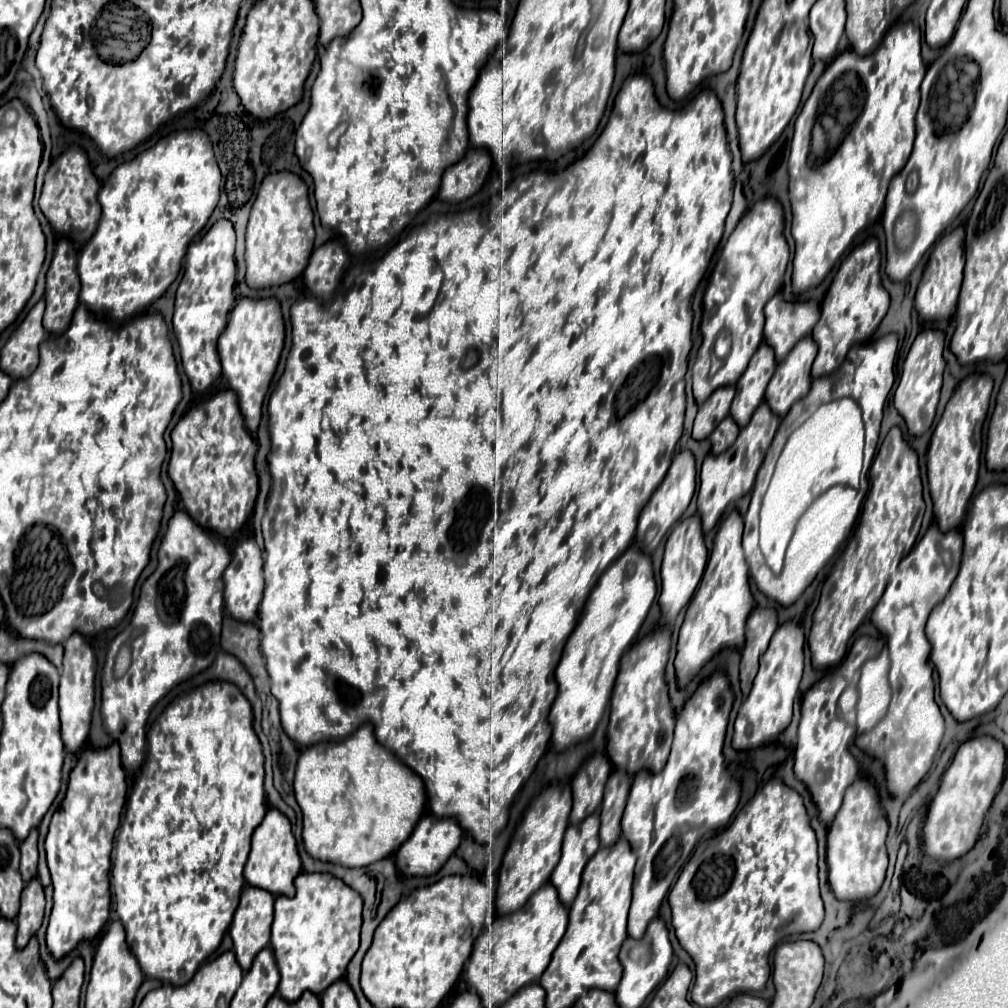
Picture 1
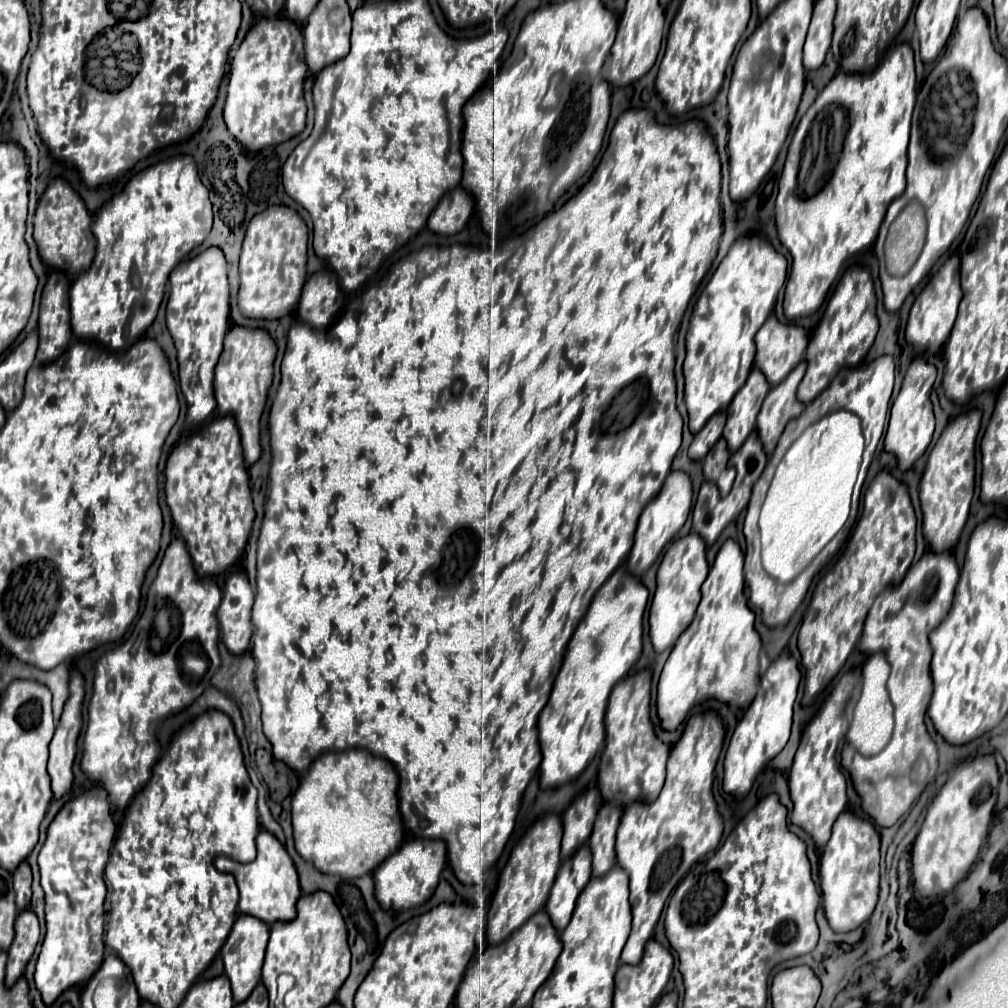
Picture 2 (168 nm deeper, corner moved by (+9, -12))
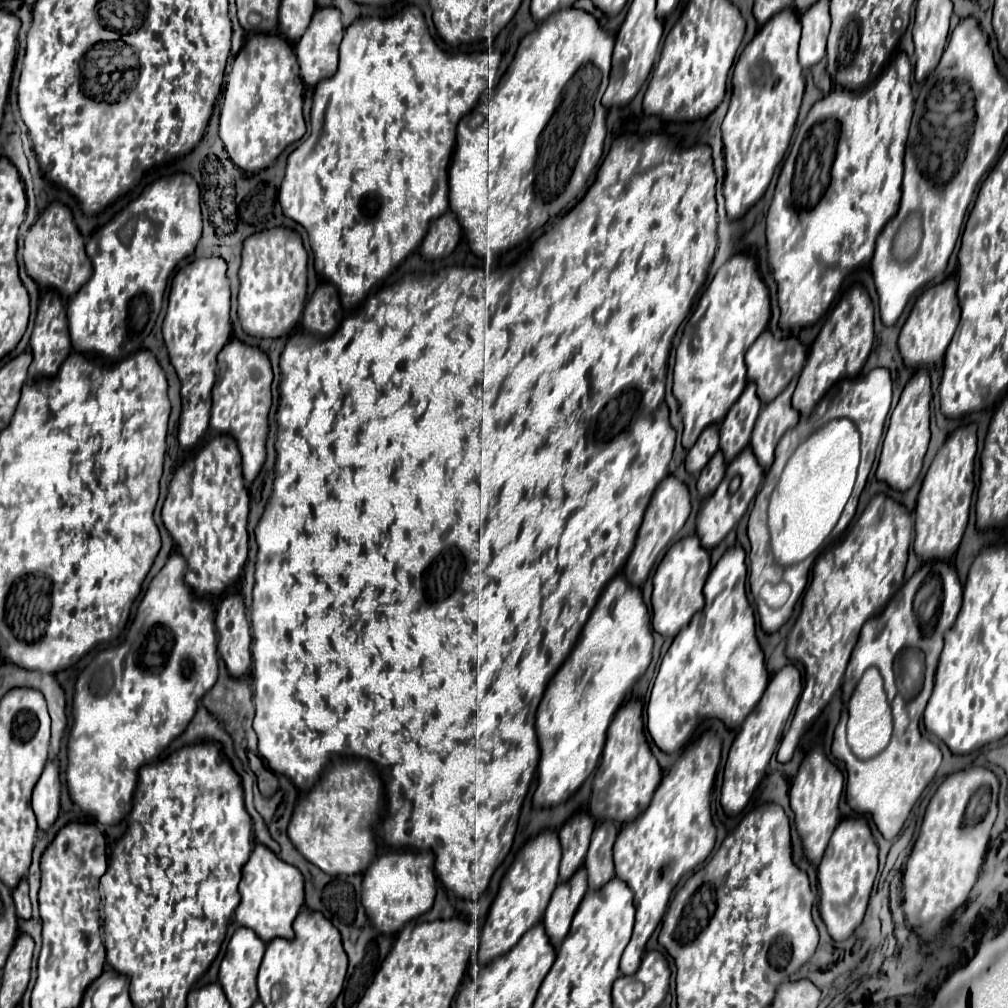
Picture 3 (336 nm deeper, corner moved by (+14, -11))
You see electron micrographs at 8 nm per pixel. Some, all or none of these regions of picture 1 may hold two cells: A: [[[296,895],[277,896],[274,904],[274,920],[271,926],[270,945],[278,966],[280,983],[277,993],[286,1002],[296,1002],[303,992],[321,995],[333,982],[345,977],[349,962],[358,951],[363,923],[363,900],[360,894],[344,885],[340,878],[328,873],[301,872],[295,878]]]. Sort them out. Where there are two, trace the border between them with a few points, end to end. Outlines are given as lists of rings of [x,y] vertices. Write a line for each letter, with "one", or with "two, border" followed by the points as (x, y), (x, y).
A: one

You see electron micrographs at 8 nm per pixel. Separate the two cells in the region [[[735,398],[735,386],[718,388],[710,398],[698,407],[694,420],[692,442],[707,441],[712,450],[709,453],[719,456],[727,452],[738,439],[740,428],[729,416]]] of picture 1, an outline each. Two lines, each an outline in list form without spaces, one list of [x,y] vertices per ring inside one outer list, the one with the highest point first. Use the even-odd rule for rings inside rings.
[[[735,386],[718,388],[710,398],[698,407],[694,420],[692,442],[707,441],[716,426],[729,416],[731,404],[735,398]]]
[[[731,416],[724,418],[724,421],[720,422],[719,426],[712,432],[707,440],[710,448],[712,442],[712,450],[709,453],[714,456],[719,456],[724,452],[727,452],[738,439],[740,428],[734,422]]]

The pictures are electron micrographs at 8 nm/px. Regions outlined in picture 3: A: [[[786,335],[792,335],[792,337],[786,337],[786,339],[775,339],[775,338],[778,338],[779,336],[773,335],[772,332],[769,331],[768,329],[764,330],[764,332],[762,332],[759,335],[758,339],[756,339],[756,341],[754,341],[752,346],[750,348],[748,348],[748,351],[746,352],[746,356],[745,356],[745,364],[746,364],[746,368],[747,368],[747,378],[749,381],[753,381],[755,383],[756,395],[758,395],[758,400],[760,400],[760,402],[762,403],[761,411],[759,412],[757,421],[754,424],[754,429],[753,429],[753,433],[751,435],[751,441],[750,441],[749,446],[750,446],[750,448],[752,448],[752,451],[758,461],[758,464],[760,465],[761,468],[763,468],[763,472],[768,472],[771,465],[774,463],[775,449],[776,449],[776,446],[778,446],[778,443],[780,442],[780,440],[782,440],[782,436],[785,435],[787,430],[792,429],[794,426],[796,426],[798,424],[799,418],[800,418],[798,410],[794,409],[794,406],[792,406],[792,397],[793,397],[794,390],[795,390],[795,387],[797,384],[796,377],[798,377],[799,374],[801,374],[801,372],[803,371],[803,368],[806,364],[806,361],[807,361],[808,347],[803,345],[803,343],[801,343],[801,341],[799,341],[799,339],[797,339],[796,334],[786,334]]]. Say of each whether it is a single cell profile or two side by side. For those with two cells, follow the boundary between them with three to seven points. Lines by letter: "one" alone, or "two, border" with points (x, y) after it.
A: two, border (795, 379), (772, 400), (762, 406)

